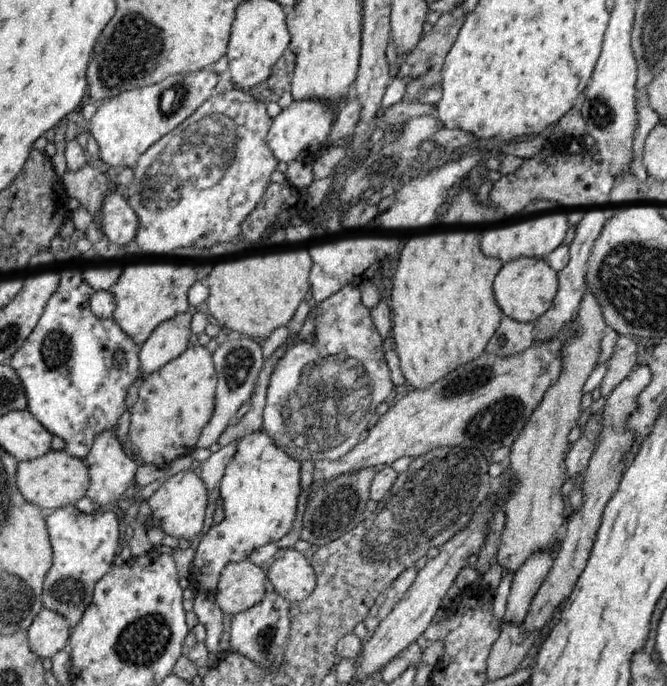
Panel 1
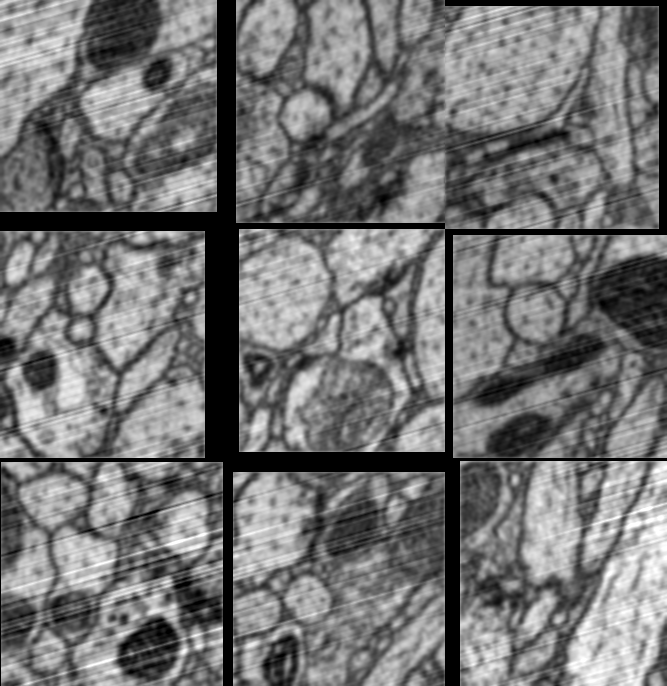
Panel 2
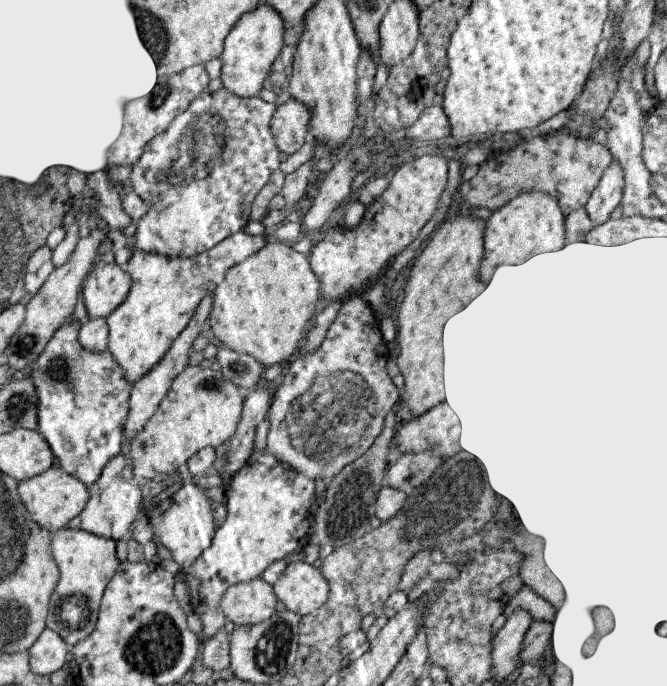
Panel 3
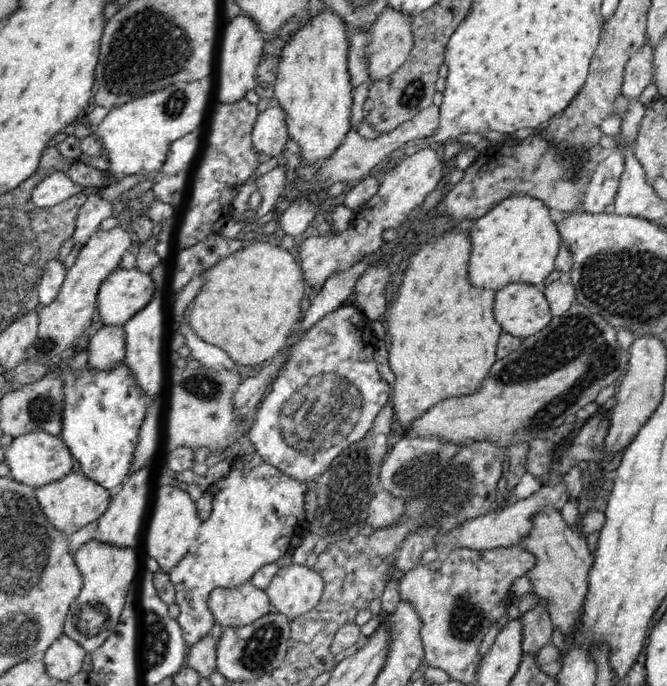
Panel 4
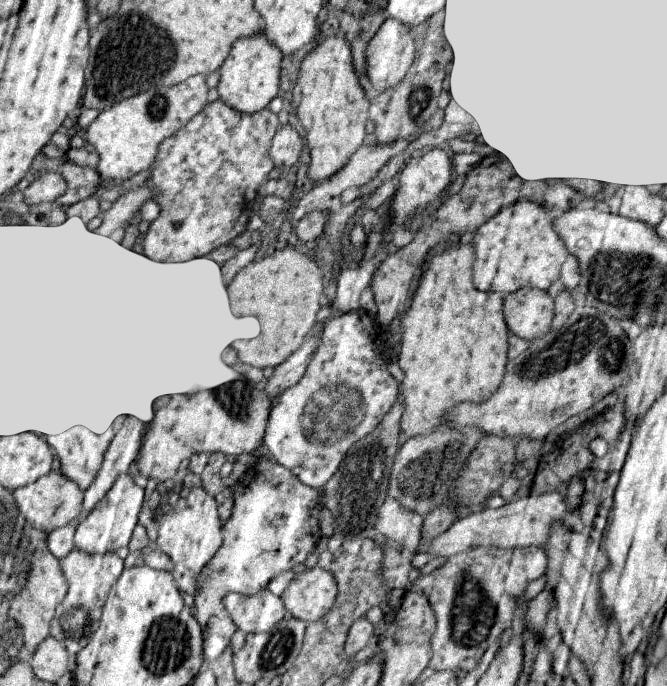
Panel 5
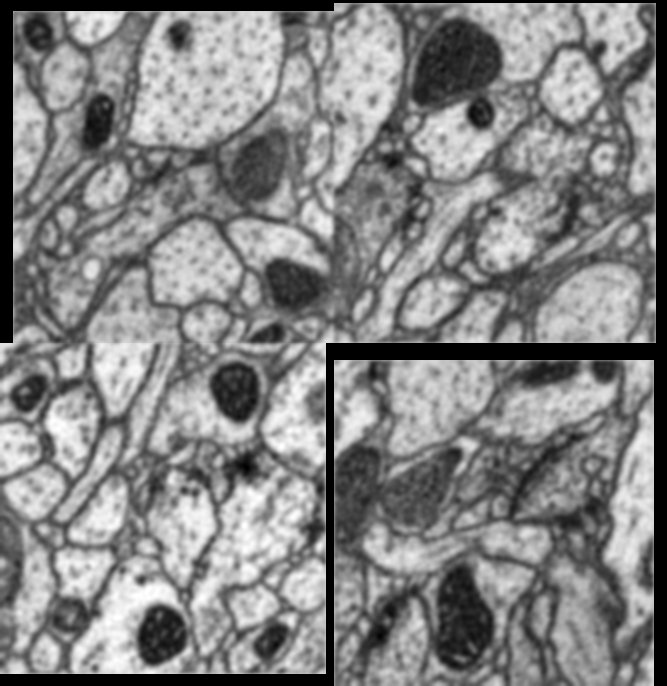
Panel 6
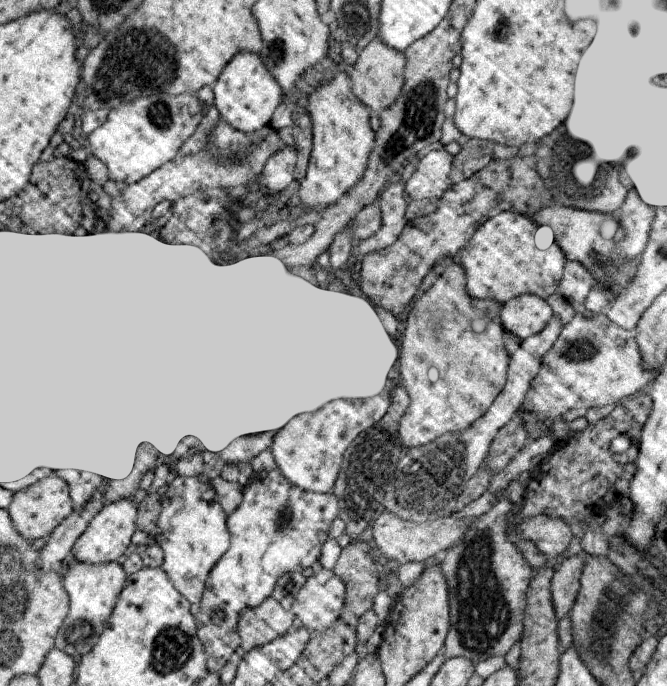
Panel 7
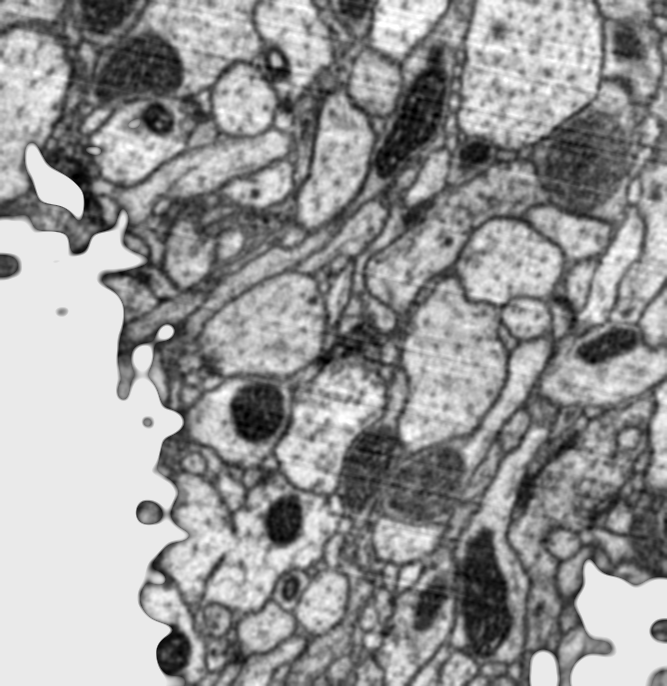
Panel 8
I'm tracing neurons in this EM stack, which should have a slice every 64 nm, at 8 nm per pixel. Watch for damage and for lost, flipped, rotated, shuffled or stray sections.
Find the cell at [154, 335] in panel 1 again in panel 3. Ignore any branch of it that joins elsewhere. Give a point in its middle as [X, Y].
[147, 394]

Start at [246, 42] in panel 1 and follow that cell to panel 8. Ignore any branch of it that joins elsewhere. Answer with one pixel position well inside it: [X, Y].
[243, 104]

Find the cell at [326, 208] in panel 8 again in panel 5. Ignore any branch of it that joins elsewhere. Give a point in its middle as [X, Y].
[333, 108]

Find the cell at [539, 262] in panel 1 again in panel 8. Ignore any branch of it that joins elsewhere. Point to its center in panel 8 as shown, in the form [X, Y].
[528, 319]

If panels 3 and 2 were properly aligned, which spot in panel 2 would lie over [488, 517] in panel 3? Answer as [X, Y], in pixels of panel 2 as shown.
[503, 520]

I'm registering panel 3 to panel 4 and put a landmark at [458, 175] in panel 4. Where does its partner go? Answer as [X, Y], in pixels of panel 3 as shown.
[466, 176]

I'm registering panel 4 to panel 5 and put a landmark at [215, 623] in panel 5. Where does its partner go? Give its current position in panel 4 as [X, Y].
[199, 621]

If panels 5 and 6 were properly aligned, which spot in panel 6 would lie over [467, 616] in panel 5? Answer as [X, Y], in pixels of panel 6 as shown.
[454, 632]

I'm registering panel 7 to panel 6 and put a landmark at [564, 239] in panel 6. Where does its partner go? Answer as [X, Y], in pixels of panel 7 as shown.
[242, 237]

